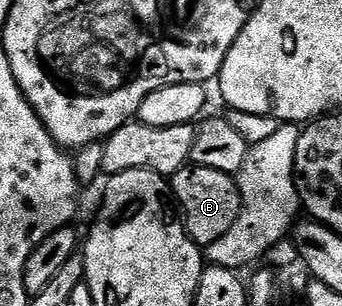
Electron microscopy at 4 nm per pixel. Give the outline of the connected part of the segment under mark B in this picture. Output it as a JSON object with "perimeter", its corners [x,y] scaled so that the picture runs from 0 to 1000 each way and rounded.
{"perimeter":[[[544,539],[500,578],[500,621],[523,667],[541,755],[591,814],[664,765],[699,709],[708,670],[693,588],[658,559]]]}

